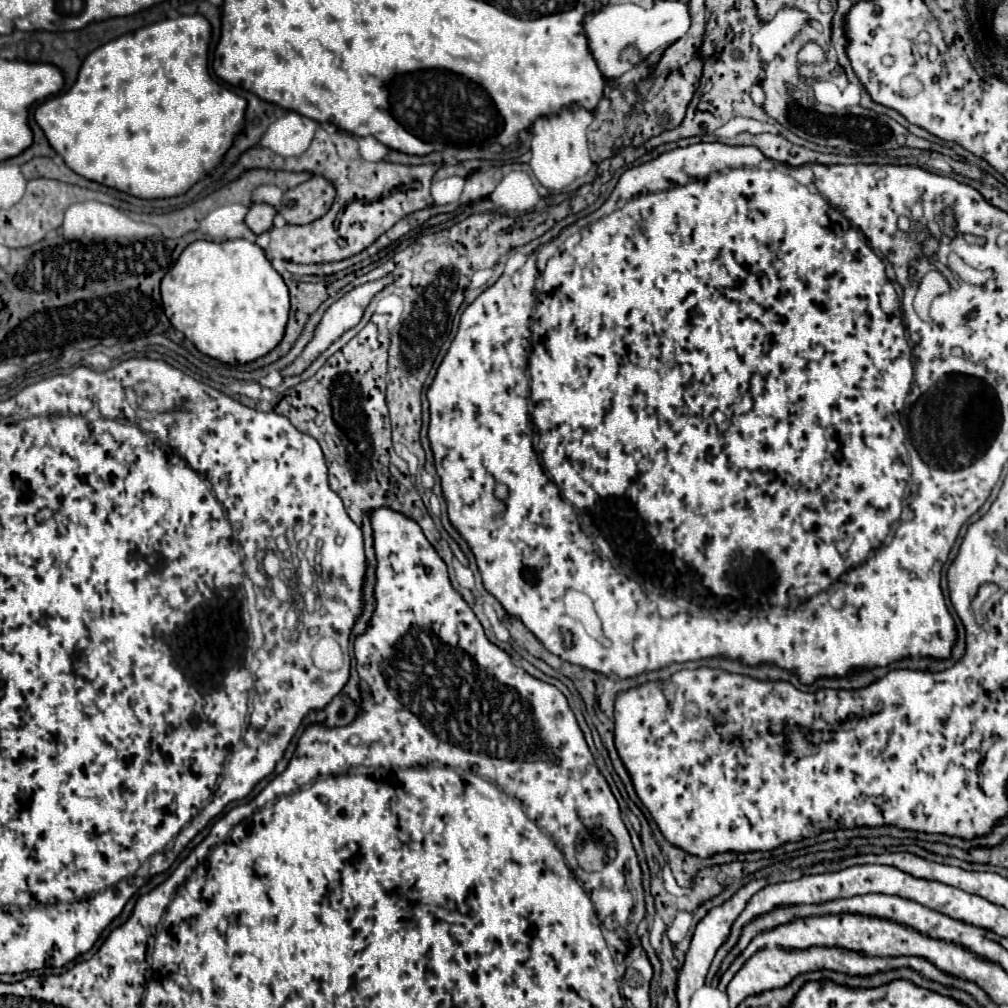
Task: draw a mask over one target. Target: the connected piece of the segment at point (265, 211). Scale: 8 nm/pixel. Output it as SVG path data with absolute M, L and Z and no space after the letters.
M252 203L246 215L246 225L252 229L252 233L260 235L272 229L272 219L276 215L276 209L268 203Z

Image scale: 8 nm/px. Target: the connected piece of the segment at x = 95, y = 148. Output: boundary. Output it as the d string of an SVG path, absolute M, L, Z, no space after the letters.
M182 15L178 19L166 19L166 21L142 27L142 29L138 29L134 33L122 35L122 37L118 37L118 39L102 45L102 47L98 47L96 51L92 51L86 57L86 61L82 63L82 69L78 73L78 79L76 79L74 87L68 93L50 97L42 105L38 105L38 109L34 113L34 119L44 129L52 149L78 175L82 175L82 177L86 177L90 181L114 187L118 191L130 193L130 195L140 197L140 199L166 199L166 197L184 195L196 181L204 179L210 169L214 169L216 165L222 163L226 151L234 145L234 139L240 133L244 133L244 129L246 129L244 113L246 113L248 101L244 97L232 93L230 89L218 85L212 79L212 75L210 75L210 69L208 69L208 47L210 47L210 41L212 41L212 27L210 27L208 19L202 17L202 15Z

